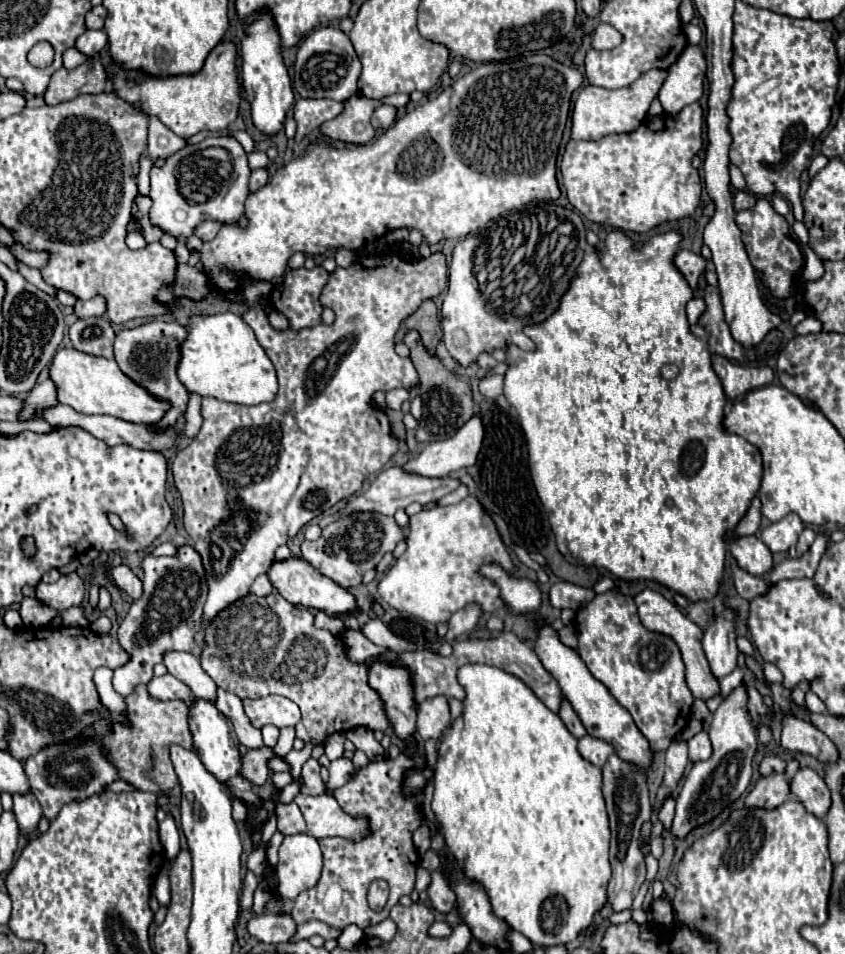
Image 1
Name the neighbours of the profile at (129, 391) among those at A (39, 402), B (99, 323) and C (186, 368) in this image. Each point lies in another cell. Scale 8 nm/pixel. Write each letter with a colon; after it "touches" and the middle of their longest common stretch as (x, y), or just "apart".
A: touches (57, 388)
B: touches (92, 354)
C: apart

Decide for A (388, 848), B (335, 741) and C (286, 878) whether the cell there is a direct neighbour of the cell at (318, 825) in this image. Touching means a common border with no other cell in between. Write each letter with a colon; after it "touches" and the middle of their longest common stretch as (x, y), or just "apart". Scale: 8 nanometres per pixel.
A: touches (351, 816)
B: apart
C: touches (311, 835)

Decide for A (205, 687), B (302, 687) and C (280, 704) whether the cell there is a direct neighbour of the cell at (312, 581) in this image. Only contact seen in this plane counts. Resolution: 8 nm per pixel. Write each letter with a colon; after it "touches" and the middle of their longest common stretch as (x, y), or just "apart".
A: apart
B: touches (290, 602)
C: apart

